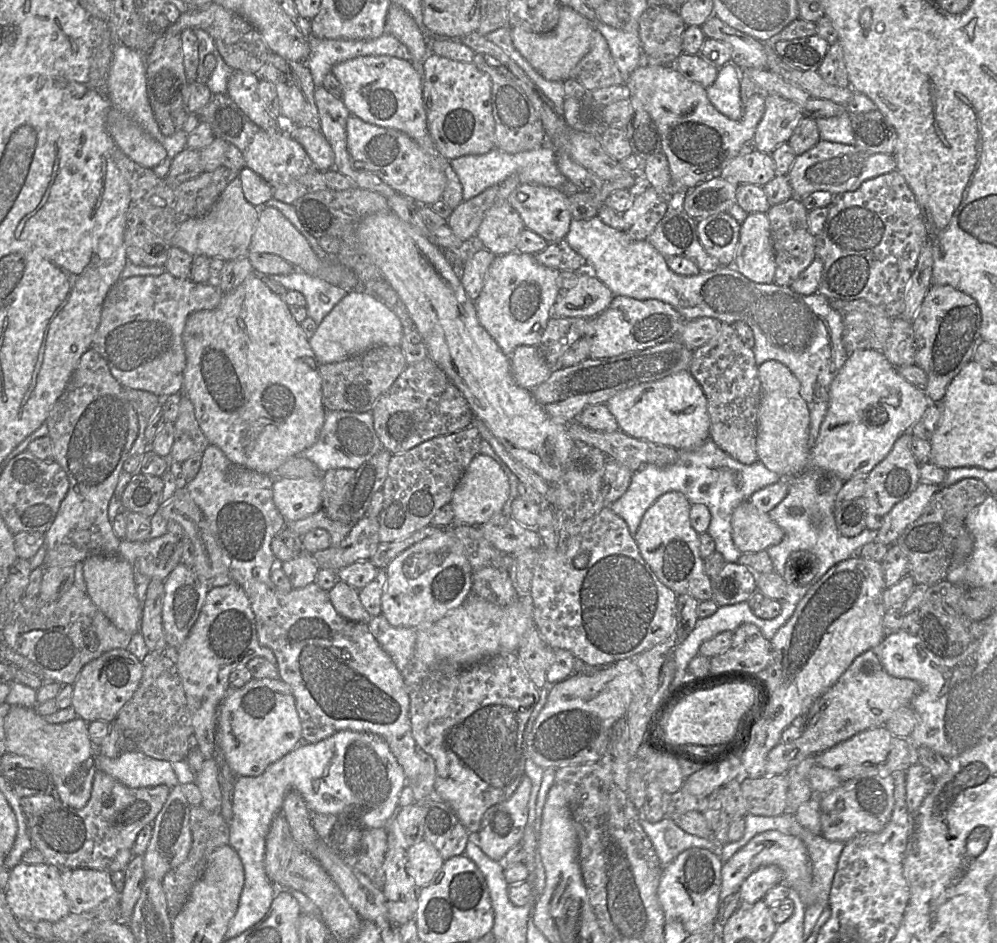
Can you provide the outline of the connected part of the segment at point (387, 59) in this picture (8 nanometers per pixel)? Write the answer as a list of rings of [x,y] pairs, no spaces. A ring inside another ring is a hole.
[[[367,55],[338,63],[332,72],[341,84],[342,99],[351,115],[371,124],[406,133],[423,151],[438,159],[447,178],[441,199],[450,208],[456,208],[463,201],[462,186],[450,161],[439,153],[429,133],[419,68],[412,61],[390,55]]]

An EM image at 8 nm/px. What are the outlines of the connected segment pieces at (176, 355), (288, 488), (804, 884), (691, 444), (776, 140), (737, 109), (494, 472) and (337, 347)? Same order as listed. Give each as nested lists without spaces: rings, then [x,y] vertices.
[[[164,271],[158,276],[121,278],[108,292],[102,307],[100,323],[92,347],[105,359],[111,374],[124,388],[146,390],[161,398],[183,391],[186,355],[182,334],[190,314],[215,309],[223,292],[210,283],[198,283],[190,278],[180,279]]]
[[[322,477],[315,480],[274,478],[273,502],[287,522],[295,522],[321,509],[322,490]]]
[[[769,830],[754,836],[739,849],[721,868],[720,903],[730,894],[739,891],[742,882],[755,870],[763,866],[776,866],[783,874],[783,881],[795,889],[803,904],[808,907],[816,903],[815,886],[810,861],[805,844],[797,837]]]
[[[689,370],[622,390],[606,404],[615,416],[619,429],[637,439],[677,450],[695,450],[710,438],[707,399]]]
[[[765,95],[765,112],[754,133],[752,147],[771,154],[776,147],[788,142],[804,116],[794,102],[778,95]]]
[[[733,63],[718,70],[717,78],[706,88],[707,96],[714,107],[731,120],[739,120],[743,114],[740,98],[740,72]]]
[[[479,453],[470,462],[451,499],[454,521],[458,524],[481,526],[502,512],[509,497],[509,481],[500,464],[492,457]]]
[[[365,289],[351,290],[318,324],[309,344],[318,363],[335,363],[378,346],[399,347],[403,328],[398,316],[377,296]]]

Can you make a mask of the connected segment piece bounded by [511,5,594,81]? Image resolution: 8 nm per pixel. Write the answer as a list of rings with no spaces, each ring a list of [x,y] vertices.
[[[561,5],[558,23],[551,32],[535,33],[515,26],[511,27],[511,39],[514,48],[543,78],[549,81],[565,81],[589,51],[593,27],[593,24],[571,7]]]

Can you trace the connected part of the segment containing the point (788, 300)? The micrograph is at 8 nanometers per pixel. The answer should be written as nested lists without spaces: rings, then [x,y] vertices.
[[[597,215],[588,220],[571,219],[564,239],[575,252],[583,257],[586,267],[611,290],[614,296],[666,302],[673,306],[686,321],[711,317],[730,325],[738,321],[746,323],[753,331],[753,353],[756,364],[759,366],[766,360],[777,360],[789,368],[798,379],[800,394],[810,412],[808,441],[811,451],[829,406],[829,386],[849,355],[842,340],[842,316],[830,306],[829,299],[818,292],[802,295],[790,287],[779,286],[775,283],[753,282],[740,273],[734,265],[720,266],[714,271],[700,272],[694,276],[676,274],[668,267],[665,257],[649,241],[633,240],[623,230],[604,224]]]

